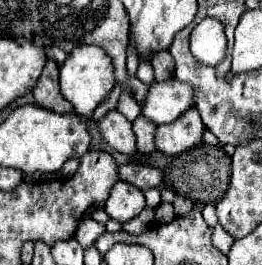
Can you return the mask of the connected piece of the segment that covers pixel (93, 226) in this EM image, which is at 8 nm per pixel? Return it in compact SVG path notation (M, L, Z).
M84 216L82 220L80 220L80 224L78 224L78 230L76 230L76 238L78 238L78 242L86 248L86 246L92 246L94 242L96 242L96 238L98 238L98 234L104 234L106 232L106 228L102 226L102 224L98 224L96 220L92 220L90 216Z

